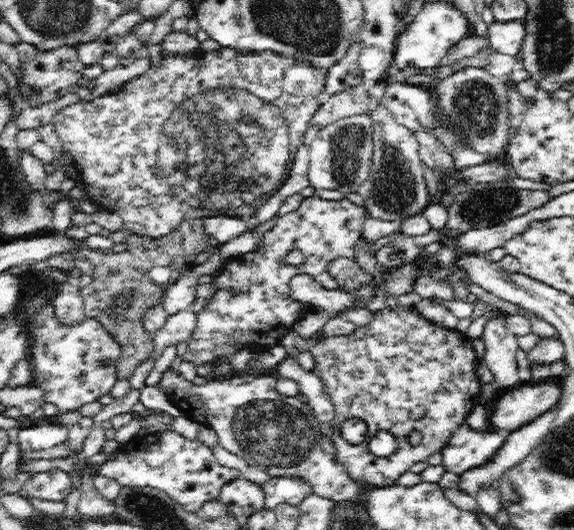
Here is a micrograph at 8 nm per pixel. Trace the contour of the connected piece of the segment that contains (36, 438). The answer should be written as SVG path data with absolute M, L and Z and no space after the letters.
M61 424L26 425L18 431L19 448L24 451L54 448L68 440L68 429Z

